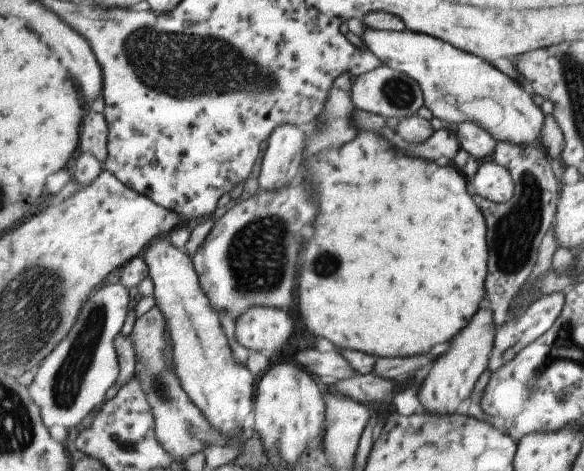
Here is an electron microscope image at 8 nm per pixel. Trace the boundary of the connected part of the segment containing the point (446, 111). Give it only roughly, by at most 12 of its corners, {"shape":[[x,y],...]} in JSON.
{"shape":[[365,26],[443,128],[537,147],[544,114],[487,60],[435,36]]}

